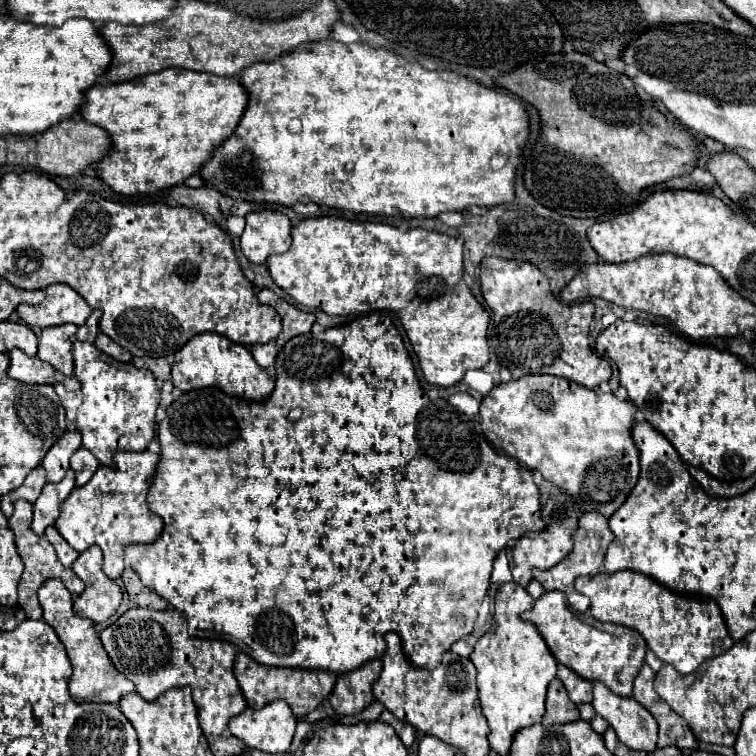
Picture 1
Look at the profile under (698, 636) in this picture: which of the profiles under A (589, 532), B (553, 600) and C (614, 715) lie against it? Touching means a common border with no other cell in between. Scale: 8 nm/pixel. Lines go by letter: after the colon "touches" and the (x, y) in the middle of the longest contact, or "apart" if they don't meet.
A: touches (580, 592)
B: touches (622, 625)
C: apart

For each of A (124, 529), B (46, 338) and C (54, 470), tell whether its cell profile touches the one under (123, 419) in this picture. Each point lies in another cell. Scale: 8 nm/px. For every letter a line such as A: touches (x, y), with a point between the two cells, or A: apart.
A: touches (118, 452)
B: touches (73, 358)
C: touches (81, 436)

